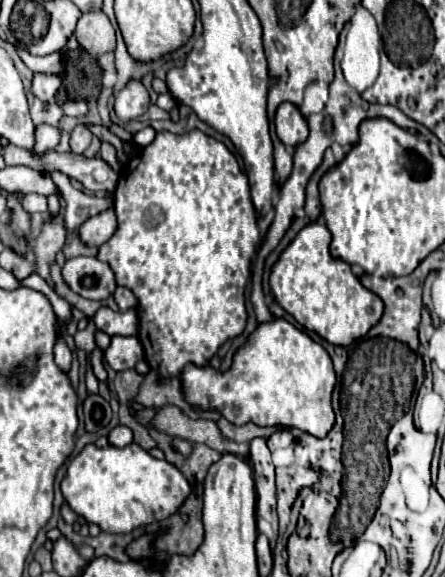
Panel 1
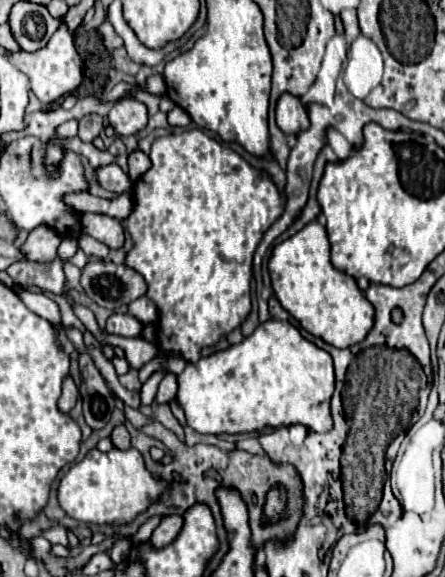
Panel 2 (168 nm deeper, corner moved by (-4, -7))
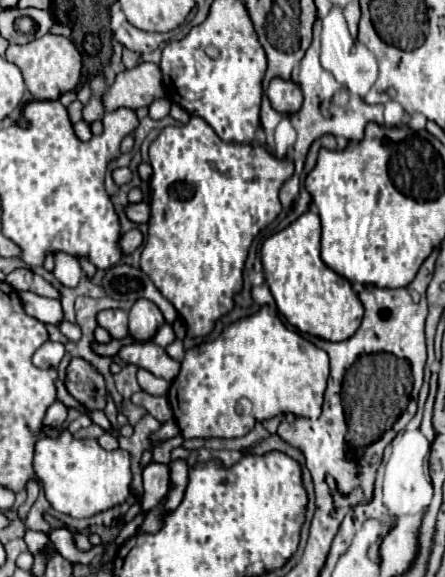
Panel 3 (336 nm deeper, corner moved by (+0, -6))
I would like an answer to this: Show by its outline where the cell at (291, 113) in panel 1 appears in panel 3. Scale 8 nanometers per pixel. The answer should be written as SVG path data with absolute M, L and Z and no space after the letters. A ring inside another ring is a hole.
M274 78L268 86L268 98L274 110L278 110L280 114L294 114L302 108L302 92L300 88L290 80L280 80Z

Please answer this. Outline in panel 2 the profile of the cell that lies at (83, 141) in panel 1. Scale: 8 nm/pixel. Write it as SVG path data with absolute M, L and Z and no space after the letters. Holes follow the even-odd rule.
M90 113L90 115L84 115L80 119L80 129L78 129L78 137L82 141L92 141L94 137L100 135L102 131L102 123L104 123L104 117L102 115L96 115L96 113Z

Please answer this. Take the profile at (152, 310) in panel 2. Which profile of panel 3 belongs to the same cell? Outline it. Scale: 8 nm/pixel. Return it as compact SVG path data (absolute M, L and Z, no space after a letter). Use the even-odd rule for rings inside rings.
M138 298L130 308L130 334L138 342L148 342L164 324L162 312L146 298Z

